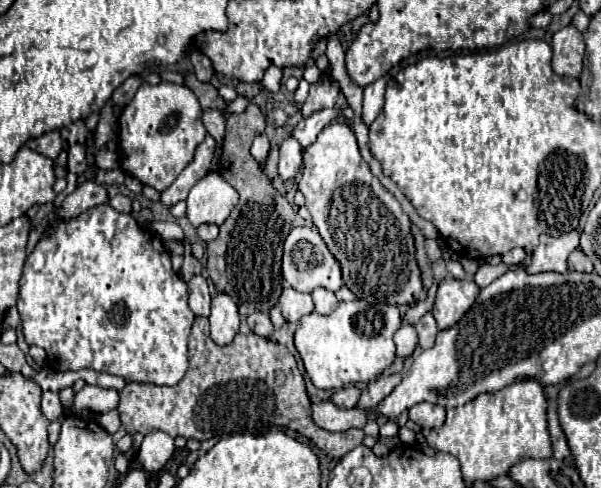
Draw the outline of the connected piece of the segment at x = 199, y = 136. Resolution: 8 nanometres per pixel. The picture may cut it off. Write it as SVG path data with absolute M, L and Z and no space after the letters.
M161 81L157 85L145 83L119 117L121 169L143 185L165 191L193 161L195 147L205 139L205 135L207 131L201 121L201 107L189 87L169 81Z

